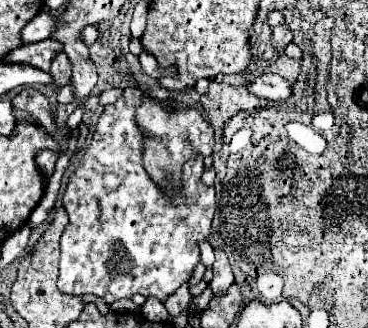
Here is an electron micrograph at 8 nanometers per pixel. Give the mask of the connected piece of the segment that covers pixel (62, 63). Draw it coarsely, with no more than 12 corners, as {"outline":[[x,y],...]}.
{"outline":[[64,53],[56,55],[48,71],[52,85],[70,83],[70,61]]}

